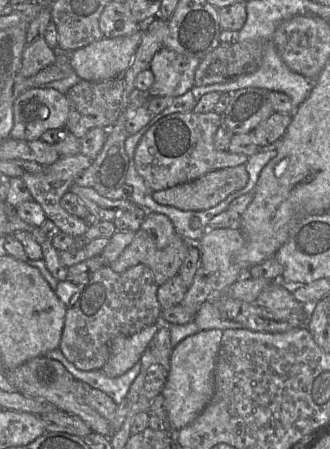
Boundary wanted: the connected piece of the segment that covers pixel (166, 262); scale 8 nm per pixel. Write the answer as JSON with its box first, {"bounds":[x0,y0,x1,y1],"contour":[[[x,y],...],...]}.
{"bounds":[110,230,190,286],"contour":[[[138,230],[132,242],[110,265],[116,273],[122,273],[138,264],[146,265],[153,274],[158,286],[165,284],[175,275],[185,260],[190,243],[176,234],[173,241],[164,249],[159,249],[151,236]]]}

